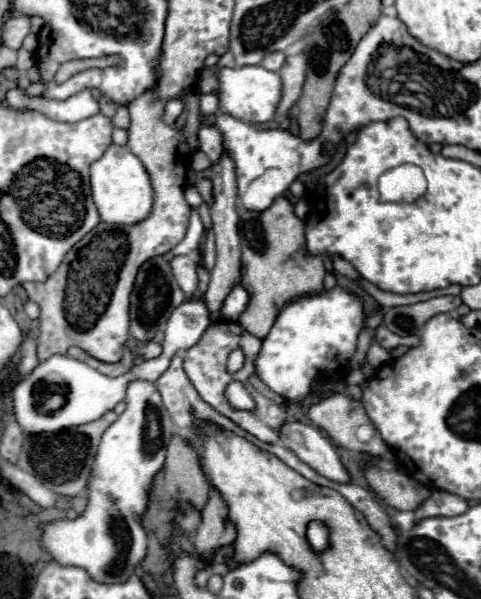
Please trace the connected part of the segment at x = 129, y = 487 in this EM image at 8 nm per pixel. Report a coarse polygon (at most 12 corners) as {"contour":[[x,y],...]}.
{"contour":[[130,381],[84,515],[44,525],[60,565],[120,583],[146,555],[148,489],[178,427]]}

